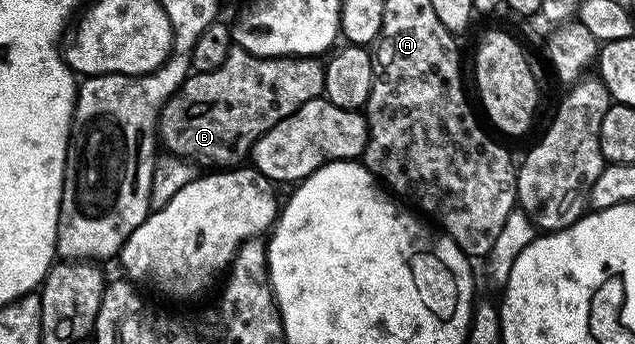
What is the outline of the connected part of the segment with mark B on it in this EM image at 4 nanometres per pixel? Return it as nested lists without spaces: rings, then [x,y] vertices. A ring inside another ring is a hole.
[[[233,48],[221,64],[208,74],[192,73],[183,82],[183,86],[163,106],[159,114],[158,141],[168,155],[185,158],[192,164],[203,168],[235,168],[248,161],[251,149],[257,140],[273,124],[281,124],[285,116],[293,116],[301,104],[323,94],[325,84],[324,63],[318,57],[313,58],[254,58],[249,52]]]

